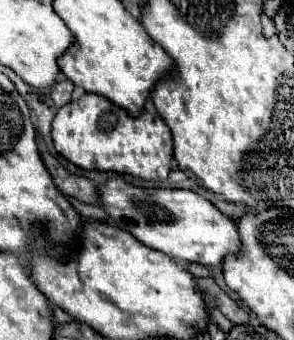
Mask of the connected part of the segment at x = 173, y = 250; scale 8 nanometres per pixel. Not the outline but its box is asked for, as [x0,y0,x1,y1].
[98,178,240,266]

